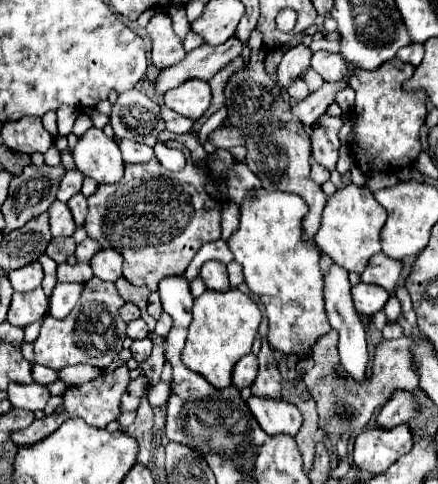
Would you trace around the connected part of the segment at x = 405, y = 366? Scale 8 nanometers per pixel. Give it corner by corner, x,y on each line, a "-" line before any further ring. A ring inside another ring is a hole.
331,331
323,335
313,349
313,367
303,375
305,387
309,389
311,397
317,403
319,411
319,427
327,435
341,435
345,431
361,433
363,427
369,423
373,417
375,409
381,407
397,389
407,389
413,391
419,385
419,375
413,369
413,353
411,353
411,339
409,337
399,337
391,341
381,341
375,349
375,359
373,359
373,375
367,377
367,385
355,385
351,381
351,375
345,373
339,353
337,353
337,333

